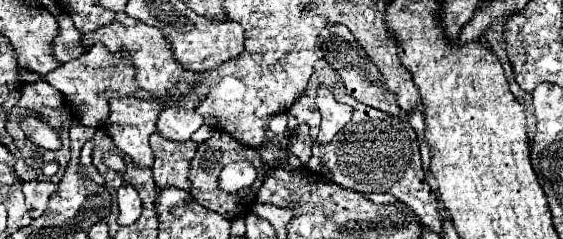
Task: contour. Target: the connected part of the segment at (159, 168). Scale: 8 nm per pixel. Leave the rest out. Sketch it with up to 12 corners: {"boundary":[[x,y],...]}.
{"boundary":[[150,135],[158,187],[188,191],[192,139],[180,143]]}

